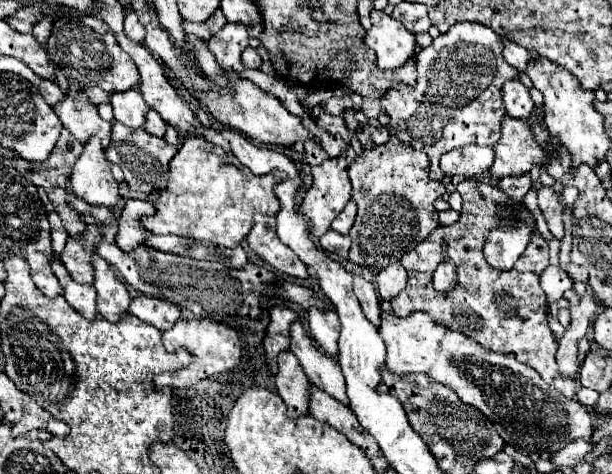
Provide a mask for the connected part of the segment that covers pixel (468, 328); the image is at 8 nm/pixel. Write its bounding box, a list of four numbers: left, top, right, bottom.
[391,179,577,397]

